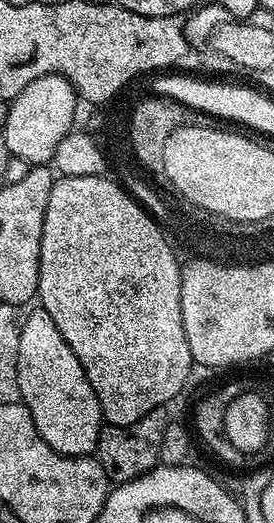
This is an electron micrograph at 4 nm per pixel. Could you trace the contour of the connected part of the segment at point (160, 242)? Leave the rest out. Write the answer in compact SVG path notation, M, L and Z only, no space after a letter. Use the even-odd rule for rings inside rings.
M102 174L100 176L61 176L54 179L53 189L51 190L51 198L47 202L47 214L43 222L43 238L41 239L41 261L39 262L39 282L37 283L36 299L39 301L40 307L45 309L47 314L51 314L51 319L55 322L55 326L59 326L59 334L63 334L63 338L67 342L67 346L71 346L71 350L75 350L75 358L79 358L79 366L83 366L83 374L87 374L87 382L91 382L91 390L95 390L95 394L99 398L99 406L101 407L101 415L106 425L114 424L115 426L128 426L131 422L139 422L139 418L146 416L148 412L153 412L157 408L165 408L168 405L168 400L173 400L185 388L185 383L189 380L189 371L195 368L193 362L193 355L189 349L187 342L187 334L183 330L183 314L181 313L181 269L182 265L177 264L177 256L173 253L173 248L169 245L167 237L161 233L162 225L157 222L126 191L120 183L117 184L113 180L108 180L108 175Z

